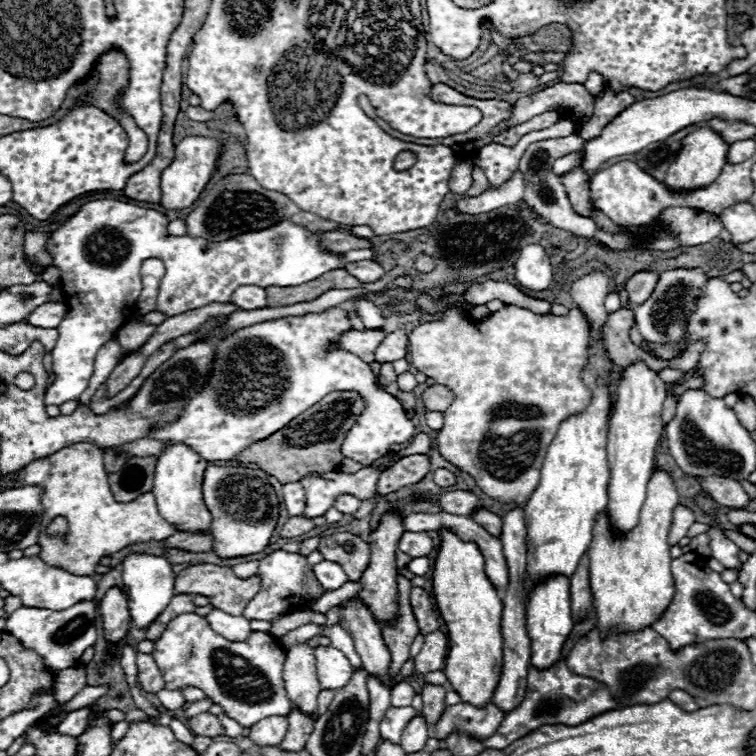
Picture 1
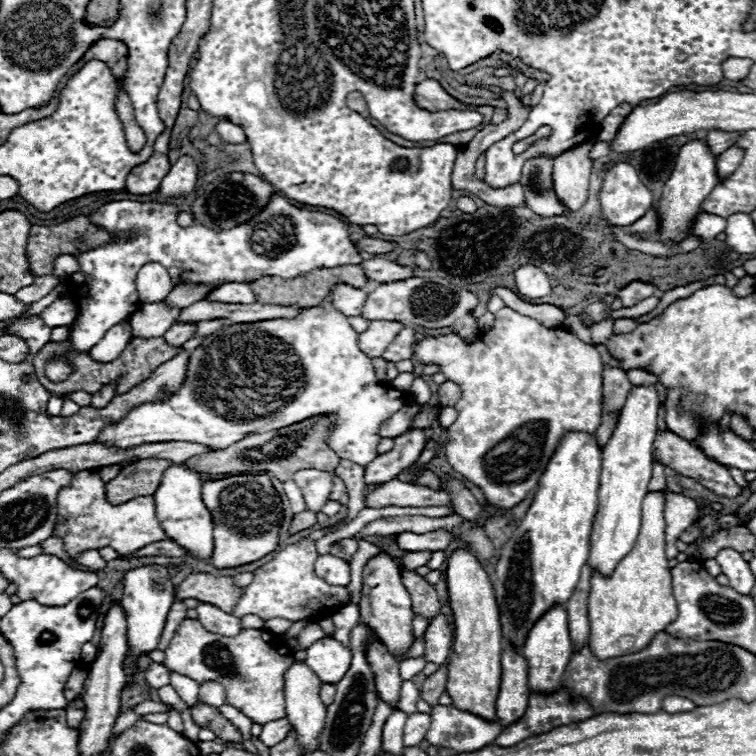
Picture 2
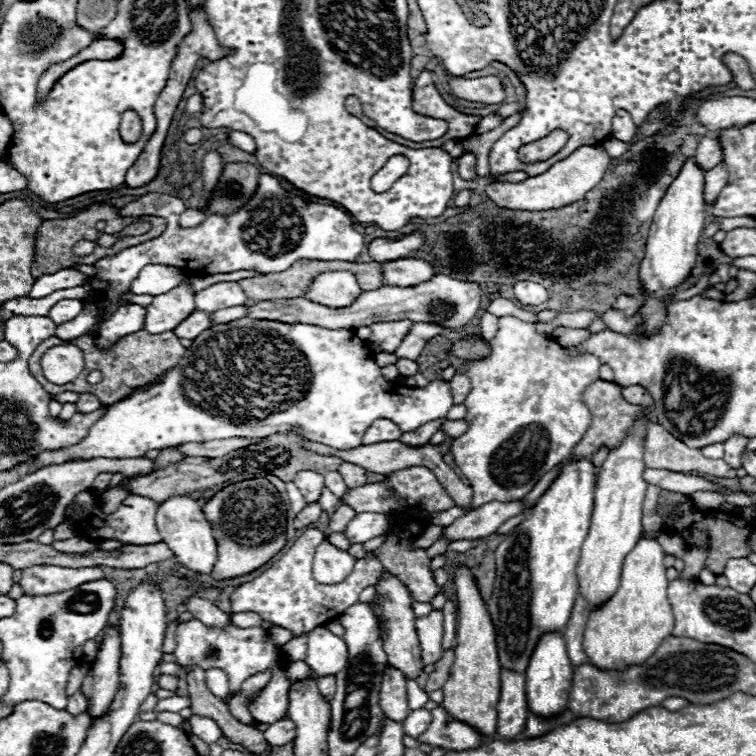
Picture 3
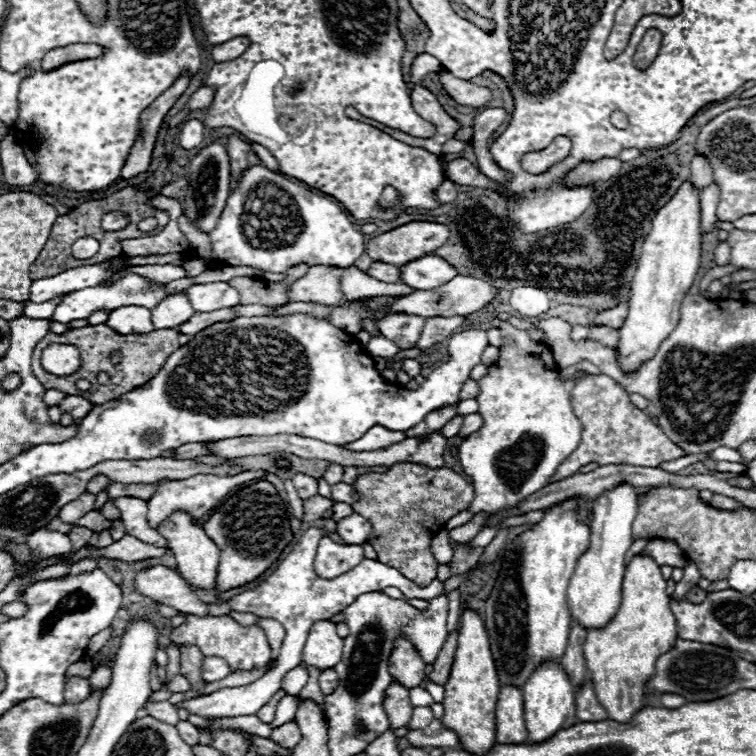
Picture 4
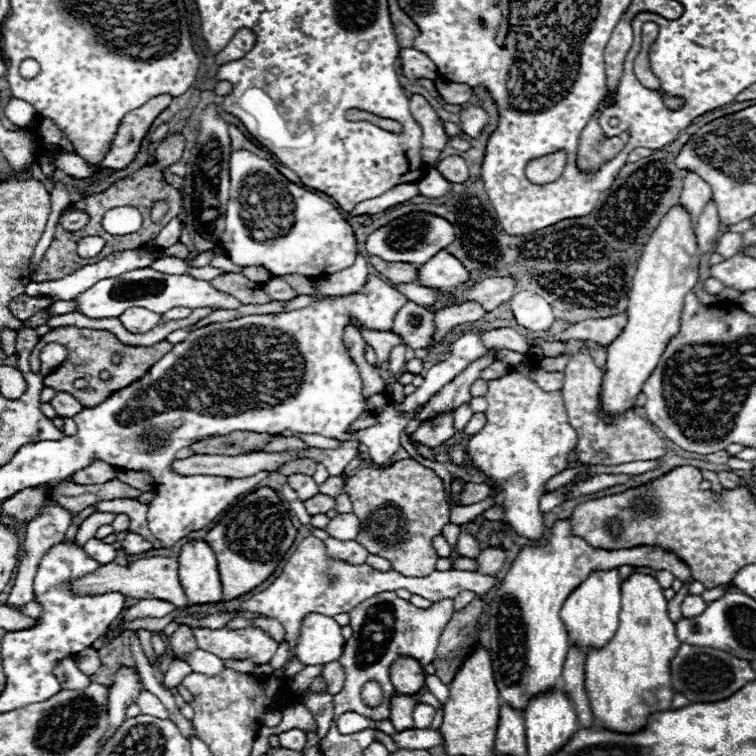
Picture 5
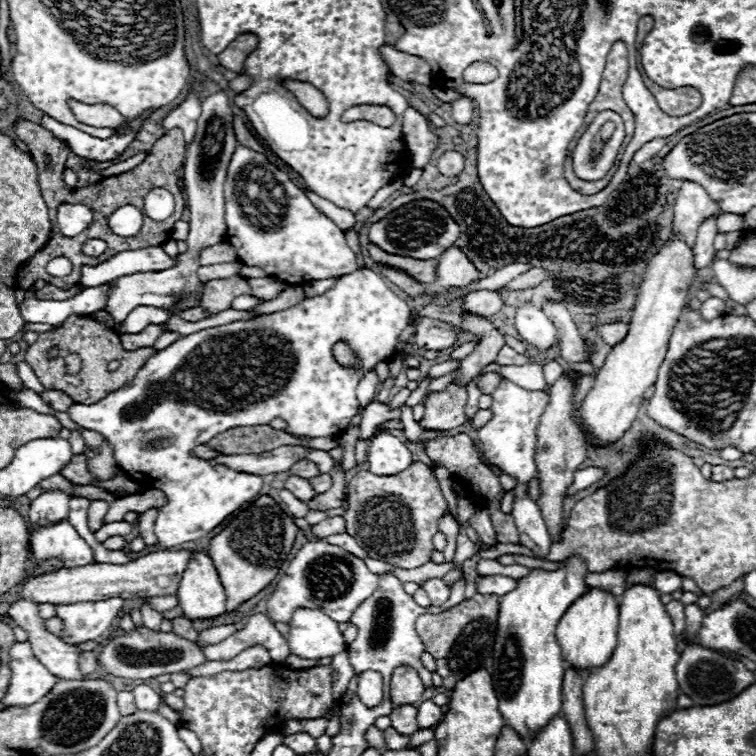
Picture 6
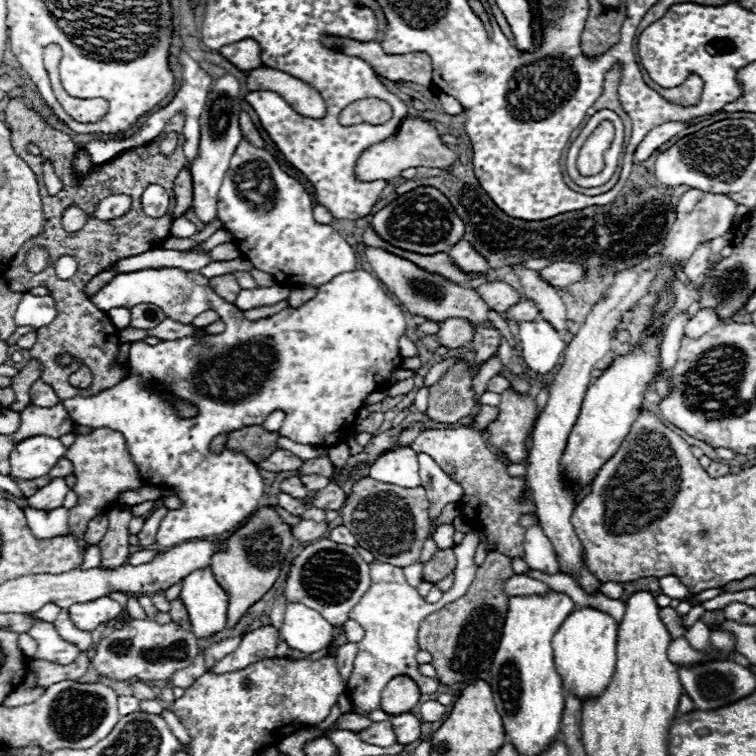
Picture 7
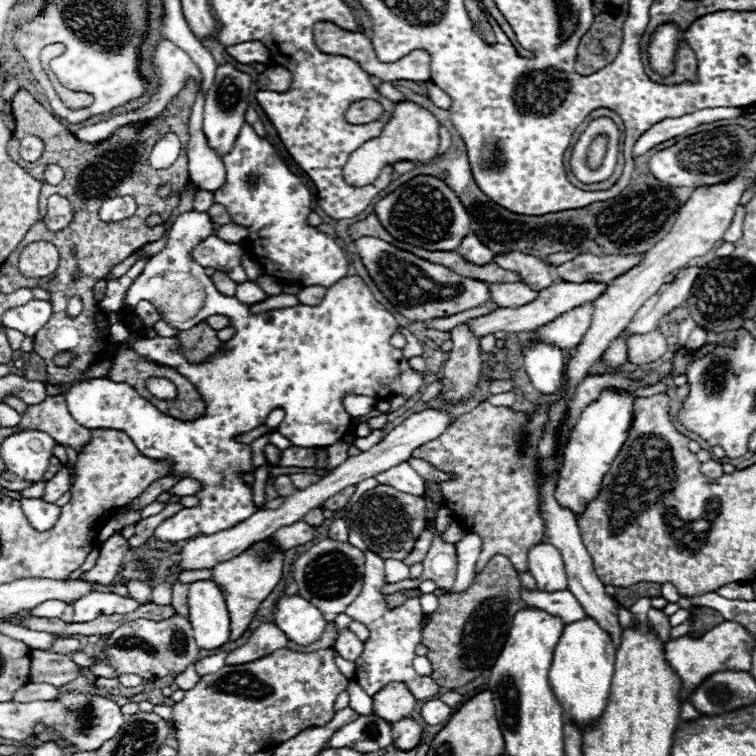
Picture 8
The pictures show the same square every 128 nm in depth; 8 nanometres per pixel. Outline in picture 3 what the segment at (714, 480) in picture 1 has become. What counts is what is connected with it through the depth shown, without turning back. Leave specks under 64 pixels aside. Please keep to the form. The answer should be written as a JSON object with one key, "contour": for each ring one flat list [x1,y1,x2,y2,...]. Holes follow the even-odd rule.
{"contour":[[648,424,644,460,648,468,662,468,672,472,700,472,710,478,736,478,736,472,720,458,710,460,700,450,686,446,668,434,660,424]]}

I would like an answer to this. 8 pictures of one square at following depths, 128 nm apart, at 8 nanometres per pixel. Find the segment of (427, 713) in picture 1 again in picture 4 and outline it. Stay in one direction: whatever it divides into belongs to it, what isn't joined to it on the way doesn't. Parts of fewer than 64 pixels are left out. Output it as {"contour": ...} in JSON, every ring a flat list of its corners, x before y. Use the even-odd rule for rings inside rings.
{"contour":[[452,632,448,636,448,642,444,644,440,656,436,658,436,662,432,664,434,670,428,674,428,680,432,680,434,684,440,684,444,686,448,676,450,676,450,668,452,668,452,662,454,662,454,652,456,652,456,638,458,638,458,632]]}

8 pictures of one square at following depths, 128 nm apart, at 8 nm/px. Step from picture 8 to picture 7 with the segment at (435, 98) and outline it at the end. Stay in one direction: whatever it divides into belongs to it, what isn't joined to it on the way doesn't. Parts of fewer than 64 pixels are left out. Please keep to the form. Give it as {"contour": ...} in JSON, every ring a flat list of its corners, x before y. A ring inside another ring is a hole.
{"contour":[[440,94,440,96,438,96,438,100,440,100,440,106,444,108,444,112,446,112,446,114,456,116,456,114,460,114,460,112,464,110,464,108,462,108,462,104,460,104,456,98,448,96,448,94]]}

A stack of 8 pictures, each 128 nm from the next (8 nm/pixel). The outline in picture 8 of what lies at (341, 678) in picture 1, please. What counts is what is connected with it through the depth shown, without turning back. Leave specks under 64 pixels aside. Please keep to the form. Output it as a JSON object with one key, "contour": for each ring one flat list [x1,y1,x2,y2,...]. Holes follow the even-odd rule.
{"contour":[[282,596,278,602,276,602,276,616,274,616,274,624,288,636,288,640,300,644,300,646,308,646,308,644,314,644,316,640,320,640,320,636,324,634,324,628,326,628,326,620,322,616,322,612,318,608,314,608,308,600,302,600,300,596]]}

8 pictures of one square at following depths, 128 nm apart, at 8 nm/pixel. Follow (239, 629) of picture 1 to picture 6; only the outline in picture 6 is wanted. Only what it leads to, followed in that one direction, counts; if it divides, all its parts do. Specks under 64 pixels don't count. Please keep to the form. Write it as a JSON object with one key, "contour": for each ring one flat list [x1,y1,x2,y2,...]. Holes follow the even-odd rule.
{"contour":[[190,550,176,552,152,552,128,564,90,564,72,570,58,570,42,576,34,576,26,580,24,590,18,596,32,598,34,602,50,602,50,604,72,604,72,602,96,602,106,598,154,598,154,596,170,596,178,592,178,584,186,564,190,560]]}

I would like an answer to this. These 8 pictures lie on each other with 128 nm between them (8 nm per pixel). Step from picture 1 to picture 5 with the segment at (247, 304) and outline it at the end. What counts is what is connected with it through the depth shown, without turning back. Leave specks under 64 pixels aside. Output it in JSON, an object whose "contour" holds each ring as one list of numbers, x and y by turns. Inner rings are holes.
{"contour":[[138,268,136,272,126,272,112,280,100,280,80,296,76,296,76,312,88,318,118,318,120,312,132,306,142,306,152,312,164,314,174,306,186,308,240,308,240,300,216,290,206,280,194,280,192,276,164,276,150,268]]}

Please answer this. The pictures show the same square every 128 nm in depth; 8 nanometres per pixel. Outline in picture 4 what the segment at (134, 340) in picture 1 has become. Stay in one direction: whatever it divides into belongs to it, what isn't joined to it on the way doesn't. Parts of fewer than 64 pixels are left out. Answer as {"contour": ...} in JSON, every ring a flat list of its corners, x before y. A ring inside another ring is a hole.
{"contour":[[188,258,182,266,184,266,184,270,188,272,188,278,196,278,198,274,202,274,202,272,208,268,202,258],[174,294,164,298,156,308,152,308,152,324,156,330,162,328,176,328,190,320,194,314,192,304,186,294]]}

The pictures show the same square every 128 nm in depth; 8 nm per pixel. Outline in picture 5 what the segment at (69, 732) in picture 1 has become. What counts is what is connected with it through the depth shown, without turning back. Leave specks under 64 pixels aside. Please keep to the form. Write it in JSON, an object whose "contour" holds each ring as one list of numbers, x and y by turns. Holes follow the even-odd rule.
{"contour":[[68,658,68,660,60,660,60,664,56,666,56,672,54,672,62,684,64,690,84,690,88,688,90,684,90,678,84,676,78,668,76,668,76,662,74,658]]}

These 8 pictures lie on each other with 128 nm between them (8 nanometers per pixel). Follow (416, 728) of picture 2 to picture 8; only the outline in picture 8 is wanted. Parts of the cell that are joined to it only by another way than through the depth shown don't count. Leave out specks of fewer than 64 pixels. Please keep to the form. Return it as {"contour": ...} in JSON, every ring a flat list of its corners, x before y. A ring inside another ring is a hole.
{"contour":[[428,700,422,706,422,718,426,724,444,724,452,714,452,708,446,706,442,700]]}

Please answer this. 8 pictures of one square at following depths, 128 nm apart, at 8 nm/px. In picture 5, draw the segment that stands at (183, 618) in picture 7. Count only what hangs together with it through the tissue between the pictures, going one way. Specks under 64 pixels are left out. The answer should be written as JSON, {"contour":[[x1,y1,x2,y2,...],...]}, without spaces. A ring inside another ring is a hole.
{"contour":[[180,626,172,636,170,636,170,646,176,652,178,658,184,658,186,654,196,650,196,640,192,636,192,630,188,626]]}

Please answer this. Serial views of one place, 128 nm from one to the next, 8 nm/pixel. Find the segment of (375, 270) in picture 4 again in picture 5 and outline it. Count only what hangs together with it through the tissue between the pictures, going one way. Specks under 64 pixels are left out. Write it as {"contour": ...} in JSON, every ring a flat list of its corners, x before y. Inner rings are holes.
{"contour":[[370,256,370,264,388,280,392,280,394,284,402,284,402,282,416,282,416,268,412,264,388,264,384,260,380,260,378,256]]}

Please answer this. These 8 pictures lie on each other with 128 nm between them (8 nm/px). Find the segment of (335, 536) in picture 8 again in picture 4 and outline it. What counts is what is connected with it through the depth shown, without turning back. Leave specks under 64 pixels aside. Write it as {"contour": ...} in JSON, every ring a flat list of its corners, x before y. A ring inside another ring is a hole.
{"contour":[[324,536,318,544,314,570,320,578,332,580,348,570,352,570,364,558,362,546,358,544,336,544,328,536]]}

